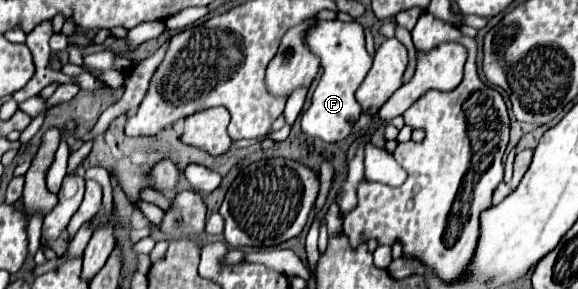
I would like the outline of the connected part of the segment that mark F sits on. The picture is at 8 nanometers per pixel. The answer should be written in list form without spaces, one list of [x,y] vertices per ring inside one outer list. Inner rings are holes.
[[[315,20],[313,26],[305,32],[307,48],[321,58],[323,76],[313,92],[311,108],[301,116],[301,128],[305,134],[321,138],[323,142],[335,143],[345,140],[353,134],[355,122],[359,120],[361,106],[355,98],[355,90],[359,88],[372,66],[373,57],[365,47],[365,34],[363,26],[353,22],[341,20]]]

